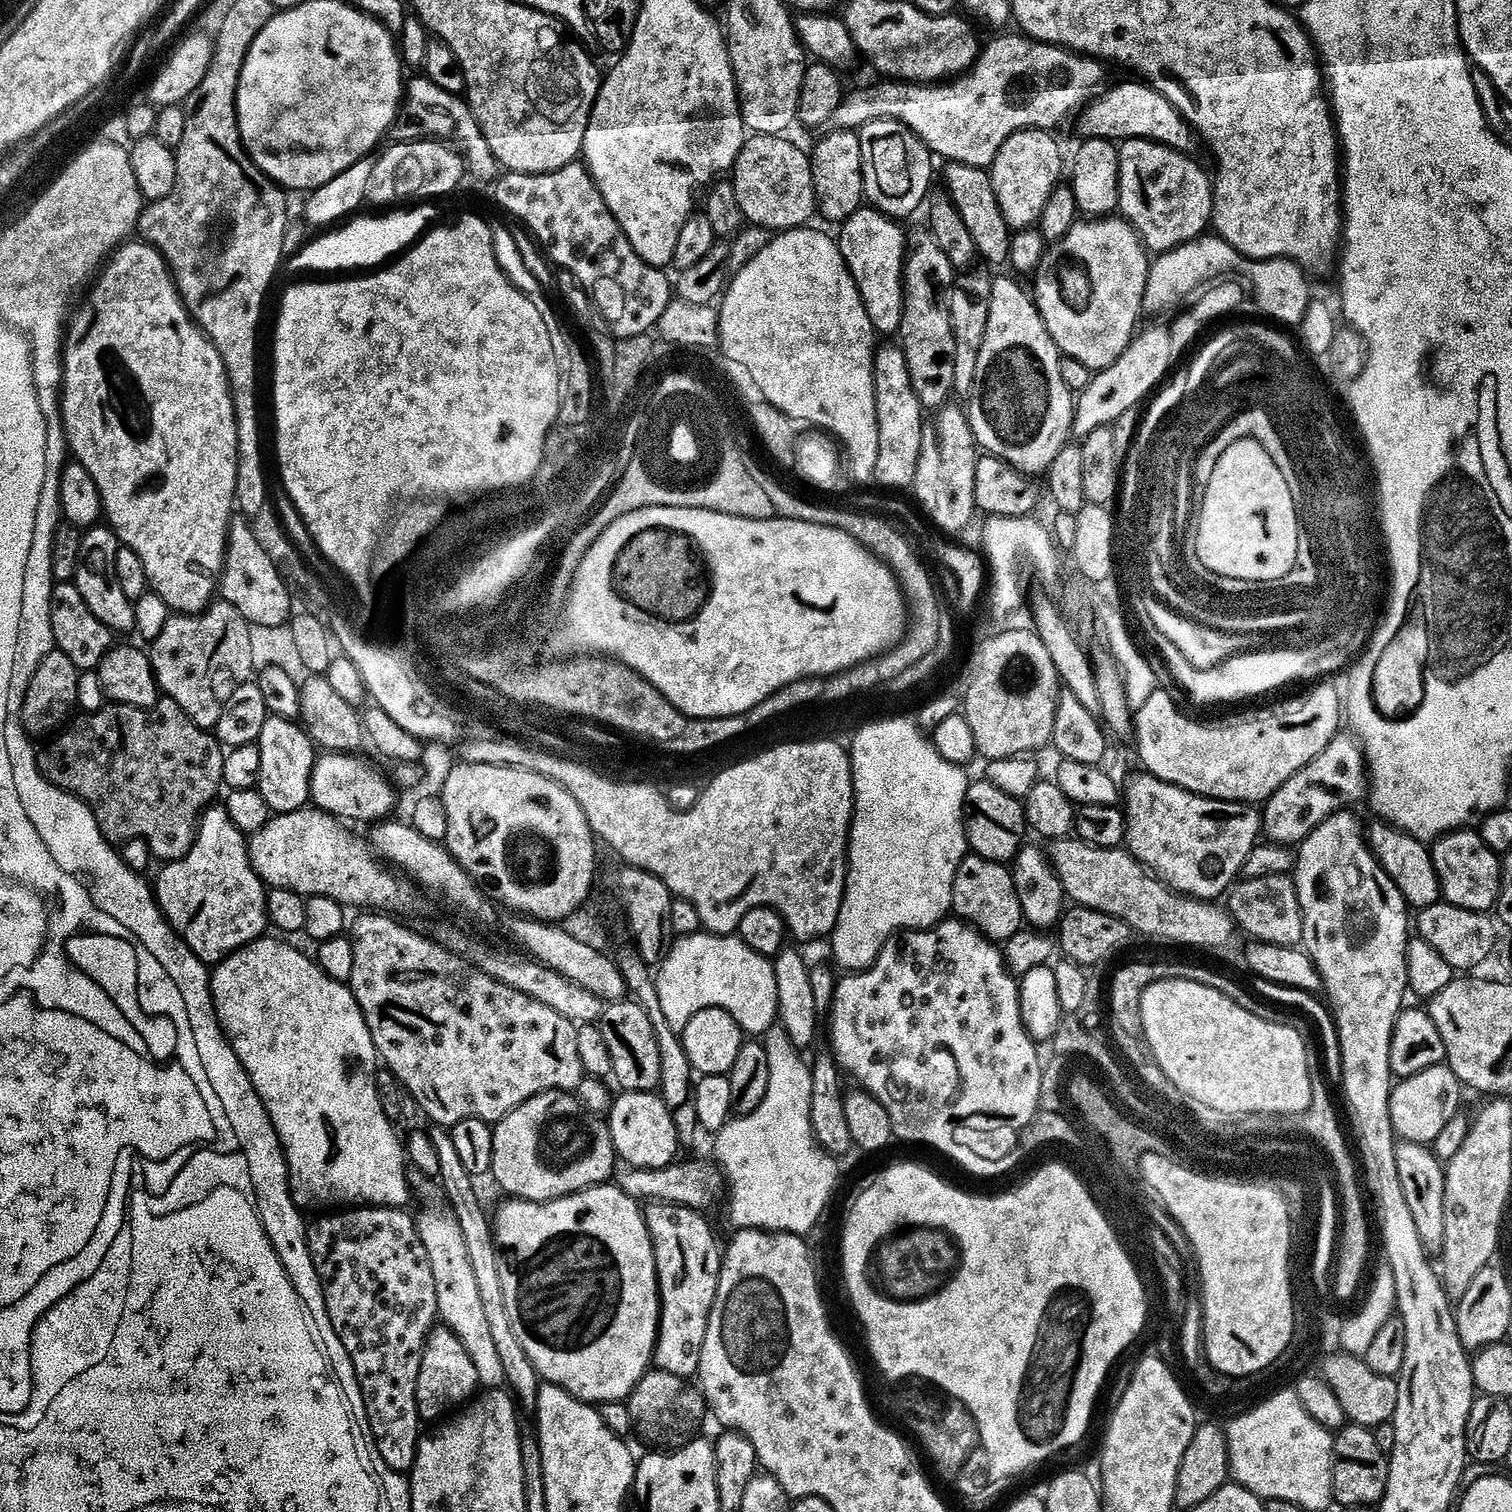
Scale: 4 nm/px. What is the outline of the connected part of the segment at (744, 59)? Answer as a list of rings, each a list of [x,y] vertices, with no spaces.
[[[732,8],[728,12],[728,24],[726,20],[726,39],[745,129],[757,136],[784,136],[787,128],[797,123],[798,94],[802,94],[806,67],[806,53],[796,37],[793,15],[784,8]]]

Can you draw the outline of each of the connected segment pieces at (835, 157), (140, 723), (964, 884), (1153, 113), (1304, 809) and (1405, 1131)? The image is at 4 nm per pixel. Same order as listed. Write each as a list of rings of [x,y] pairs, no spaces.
[[[833,130],[816,149],[811,149],[810,159],[819,215],[824,215],[830,223],[837,223],[836,225],[849,220],[865,203],[862,146],[859,135],[855,131]]]
[[[167,698],[161,699],[155,708],[139,708],[138,706],[126,706],[125,704],[105,703],[102,710],[77,715],[55,739],[48,743],[52,742],[53,744],[46,745],[44,749],[42,747],[39,749],[36,764],[40,767],[40,773],[54,787],[61,788],[64,792],[69,792],[71,796],[76,796],[91,810],[109,844],[121,846],[120,844],[132,844],[135,840],[141,840],[142,843],[148,844],[149,850],[160,859],[160,862],[180,860],[192,849],[196,841],[196,833],[200,827],[201,816],[217,803],[216,795],[222,792],[224,788],[224,758],[226,752],[220,741],[216,739],[211,731],[199,728],[181,710],[178,702]]]
[[[975,854],[965,856],[958,866],[958,874],[954,874],[952,912],[955,919],[969,924],[997,946],[1007,944],[1010,938],[1014,938],[1014,934],[1023,931],[1026,926],[1022,902],[1018,902],[1018,890],[1014,886],[1012,868],[1008,864],[999,864]]]
[[[1135,82],[1136,84],[1118,84],[1114,88],[1105,87],[1093,99],[1088,107],[1082,109],[1074,118],[1076,124],[1077,141],[1086,140],[1110,140],[1123,142],[1126,140],[1153,140],[1156,144],[1164,144],[1175,152],[1191,153],[1192,147],[1197,147],[1198,137],[1191,126],[1182,118],[1182,114],[1162,94],[1158,94],[1147,83]]]
[[[1338,734],[1298,774],[1285,782],[1262,808],[1262,832],[1271,843],[1298,846],[1315,828],[1335,812],[1351,809],[1366,796],[1366,761],[1364,750],[1351,735]]]
[[[1447,1063],[1430,1066],[1430,1070],[1422,1070],[1413,1076],[1403,1077],[1393,1087],[1390,1098],[1390,1118],[1397,1137],[1409,1144],[1431,1145],[1433,1143],[1431,1140],[1438,1139],[1447,1130],[1448,1123],[1455,1118],[1456,1111],[1460,1108],[1460,1092],[1462,1093],[1460,1079],[1448,1069]]]

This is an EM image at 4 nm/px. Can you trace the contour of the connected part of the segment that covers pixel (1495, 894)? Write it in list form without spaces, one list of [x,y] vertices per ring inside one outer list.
[[[1461,830],[1441,836],[1431,845],[1432,862],[1440,883],[1440,895],[1447,903],[1485,914],[1491,913],[1500,897],[1501,857],[1481,838],[1479,831]]]

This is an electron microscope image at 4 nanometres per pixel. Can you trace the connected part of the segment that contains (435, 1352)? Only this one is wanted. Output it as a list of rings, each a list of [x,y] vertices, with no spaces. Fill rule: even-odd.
[[[434,1327],[424,1347],[422,1366],[418,1370],[416,1383],[416,1405],[420,1411],[421,1421],[443,1421],[445,1417],[455,1413],[461,1406],[467,1405],[477,1395],[476,1387],[479,1384],[482,1384],[482,1377],[478,1374],[478,1370],[474,1370],[474,1362],[470,1362],[466,1346],[462,1346],[462,1342],[449,1328]]]

